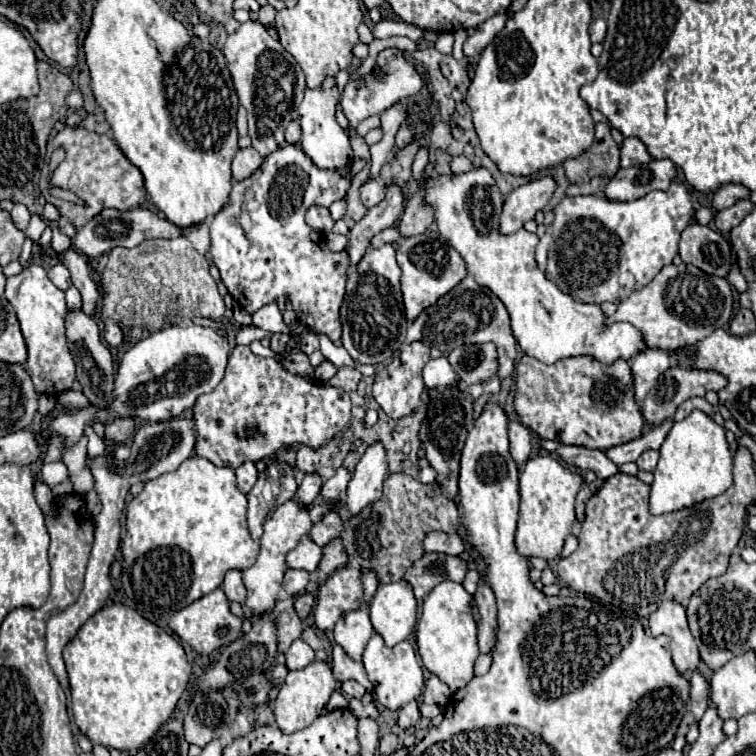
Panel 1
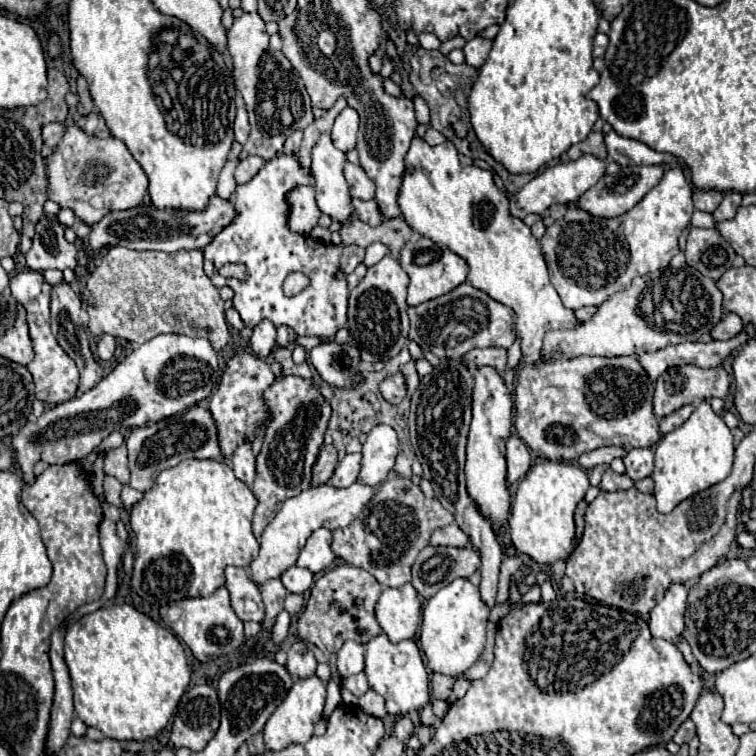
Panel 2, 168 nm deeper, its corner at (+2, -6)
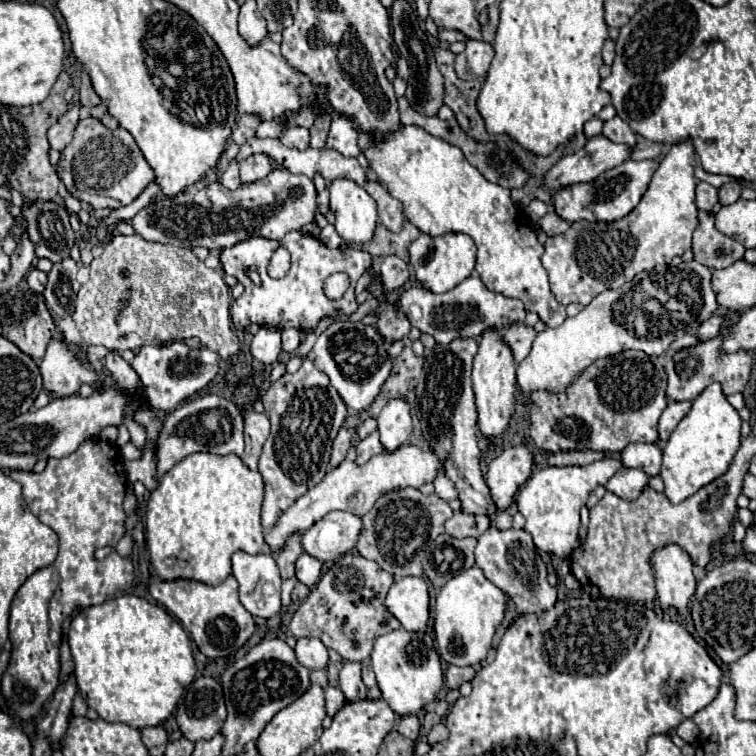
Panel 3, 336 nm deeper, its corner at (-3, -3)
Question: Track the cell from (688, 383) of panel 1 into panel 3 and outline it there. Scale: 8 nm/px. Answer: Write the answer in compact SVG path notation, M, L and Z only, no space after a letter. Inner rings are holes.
M726 314L726 328L720 332L718 338L714 340L706 340L700 342L692 348L674 352L668 362L666 362L666 376L668 376L668 388L666 388L666 396L674 402L680 400L694 400L706 386L710 386L712 382L722 384L722 392L726 396L742 392L750 380L750 370L752 370L752 356L748 352L734 352L734 354L722 354L720 352L720 344L722 338L730 332L730 328L736 324L738 314Z

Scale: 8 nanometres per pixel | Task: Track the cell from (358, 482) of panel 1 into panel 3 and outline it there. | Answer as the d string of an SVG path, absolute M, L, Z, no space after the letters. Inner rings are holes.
M402 398L390 400L376 420L380 442L386 452L394 452L394 448L400 448L402 444L408 442L408 434L412 432L412 420L406 400Z

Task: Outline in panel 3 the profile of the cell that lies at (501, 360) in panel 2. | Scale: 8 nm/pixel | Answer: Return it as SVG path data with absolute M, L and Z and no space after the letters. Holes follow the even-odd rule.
M512 324L512 326L508 326L504 330L504 336L502 336L502 340L510 346L512 356L514 356L516 362L522 362L528 356L534 338L536 338L534 328L528 328L524 324Z

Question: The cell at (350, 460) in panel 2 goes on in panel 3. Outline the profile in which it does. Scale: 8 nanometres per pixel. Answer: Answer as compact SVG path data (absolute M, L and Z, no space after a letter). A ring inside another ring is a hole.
M372 432L368 438L360 440L356 446L356 464L366 464L366 460L370 460L372 456L380 454L384 448L380 444L378 432Z

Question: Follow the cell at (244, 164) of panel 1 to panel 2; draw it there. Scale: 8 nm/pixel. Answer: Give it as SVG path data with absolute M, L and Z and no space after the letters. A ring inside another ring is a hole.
M255 155L243 159L243 161L237 165L237 169L235 169L235 181L237 181L239 185L251 181L251 179L259 173L259 169L261 169L263 165L265 165L265 161L263 161L261 157L255 157Z

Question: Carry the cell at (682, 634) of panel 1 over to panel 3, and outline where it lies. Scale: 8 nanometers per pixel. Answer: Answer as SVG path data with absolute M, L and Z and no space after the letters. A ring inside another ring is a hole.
M666 546L652 554L652 566L656 570L656 590L662 612L668 614L670 608L684 610L696 588L690 556L680 546Z

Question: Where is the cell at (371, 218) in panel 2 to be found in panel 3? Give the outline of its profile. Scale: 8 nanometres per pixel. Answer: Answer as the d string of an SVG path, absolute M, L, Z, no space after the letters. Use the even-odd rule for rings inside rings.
M368 180L364 188L378 204L378 220L380 220L380 224L384 224L392 232L400 232L402 222L404 222L402 204L396 198L392 198L390 192L386 192L386 188L382 188L382 184L376 182L376 180Z

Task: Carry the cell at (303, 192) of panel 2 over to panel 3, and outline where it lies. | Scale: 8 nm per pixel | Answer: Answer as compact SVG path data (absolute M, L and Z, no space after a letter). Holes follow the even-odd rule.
M286 168L272 170L266 178L240 184L236 190L224 188L220 182L210 182L194 192L188 188L174 198L162 198L140 210L130 224L134 232L148 242L162 242L180 248L208 248L220 250L250 238L252 234L280 240L292 230L314 222L316 188L312 178L286 172Z

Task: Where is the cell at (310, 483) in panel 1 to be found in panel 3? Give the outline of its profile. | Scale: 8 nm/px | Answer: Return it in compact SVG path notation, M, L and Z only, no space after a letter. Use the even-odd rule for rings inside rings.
M340 428L334 444L332 444L332 456L330 456L330 466L336 468L344 458L346 458L346 452L350 448L350 438L352 438L352 430L348 428Z

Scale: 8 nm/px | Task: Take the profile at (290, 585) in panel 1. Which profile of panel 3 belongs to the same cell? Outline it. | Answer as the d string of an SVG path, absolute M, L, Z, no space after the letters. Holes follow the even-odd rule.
M302 554L296 560L296 578L298 578L298 582L302 582L306 586L314 586L320 580L320 568L322 568L322 564L316 558L312 558L308 554Z

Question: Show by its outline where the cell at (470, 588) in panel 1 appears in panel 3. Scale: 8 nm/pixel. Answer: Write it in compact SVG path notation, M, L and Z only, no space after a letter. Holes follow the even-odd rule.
M494 526L488 528L476 546L476 566L484 570L484 576L496 584L502 592L514 598L518 614L536 614L550 610L556 604L556 588L548 584L546 578L546 564L542 562L540 554L536 552L532 538L524 530L496 530Z

